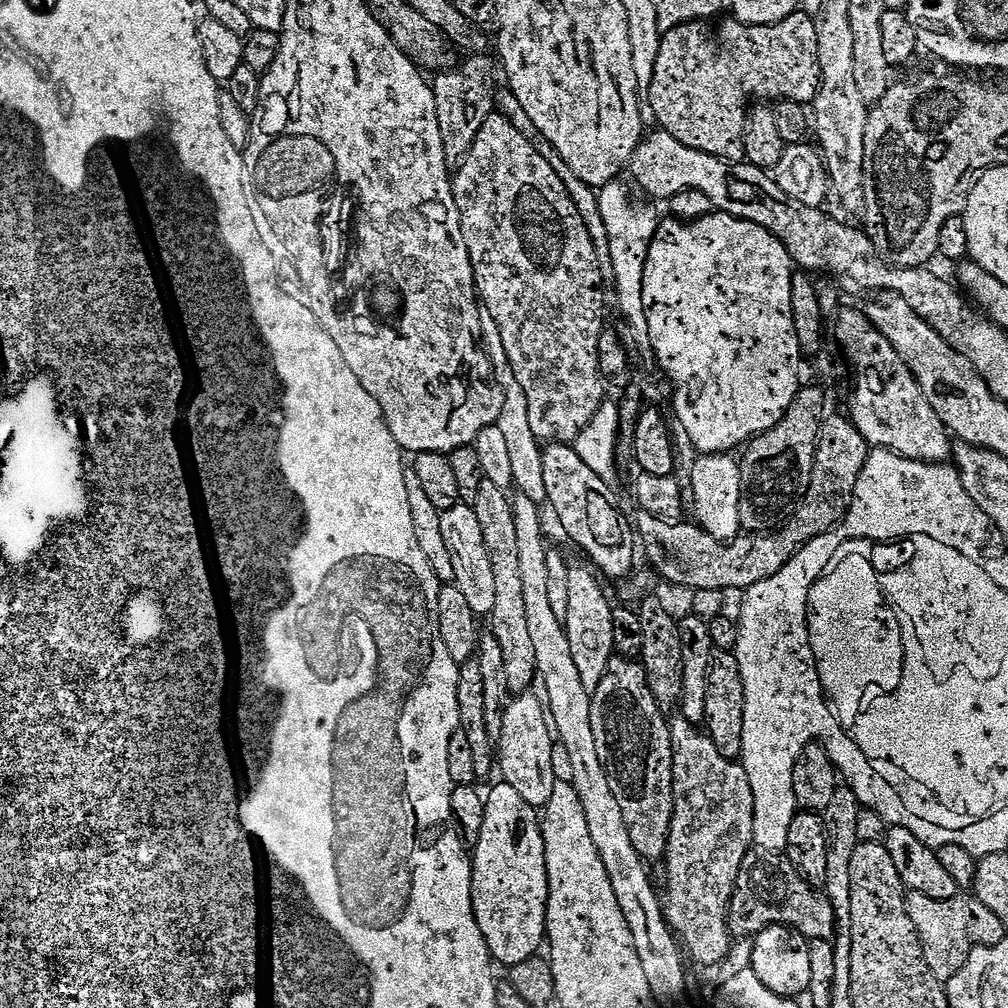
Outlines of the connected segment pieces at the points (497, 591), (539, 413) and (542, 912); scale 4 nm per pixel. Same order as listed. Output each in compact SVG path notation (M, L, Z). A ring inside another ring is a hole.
M492 478L482 482L478 498L472 503L474 514L482 526L482 542L490 554L490 570L494 570L494 610L490 617L490 631L502 646L503 665L506 666L508 692L524 694L532 683L537 683L534 642L530 638L530 629L526 626L526 601L522 595L522 569L518 559L518 530L514 526L512 500Z
M499 114L486 118L486 126L478 130L473 148L452 176L452 193L476 275L478 300L502 330L506 358L510 358L514 378L526 394L530 430L541 445L572 444L606 399L606 374L600 369L600 335L606 330L606 274L600 268L594 242L590 242L590 230L574 210L574 202L570 202L562 178L554 174L554 166L534 150L514 122Z
M497 782L488 792L488 798L483 801L484 821L481 826L481 836L474 847L472 862L472 909L476 912L478 930L482 930L482 938L486 938L488 953L492 956L497 965L511 966L518 962L526 962L526 958L537 955L541 951L546 940L546 925L548 922L548 875L546 874L546 850L544 849L544 834L541 821L538 819L537 809L530 805L514 790L514 786L503 782Z

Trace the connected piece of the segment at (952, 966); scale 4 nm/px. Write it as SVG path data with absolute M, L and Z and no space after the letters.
M908 892L908 913L910 922L914 922L916 933L920 939L920 945L926 958L926 966L940 981L946 982L966 966L970 954L975 948L989 948L998 942L1006 934L998 914L976 899L972 894L958 894L949 900L938 898L926 898L926 894Z

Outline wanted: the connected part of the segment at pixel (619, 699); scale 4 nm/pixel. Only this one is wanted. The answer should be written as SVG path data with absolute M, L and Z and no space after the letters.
M619 654L613 655L608 675L602 678L598 690L592 693L590 726L594 729L594 742L598 742L598 758L602 758L602 766L610 778L610 790L614 790L614 798L618 798L618 806L622 806L622 818L626 818L626 826L630 830L630 842L634 842L634 850L638 850L638 854L648 862L659 861L667 851L668 834L672 821L672 730L669 721L667 719L664 721L663 715L665 716L665 713L648 685L648 672L643 663L626 662L625 657Z

